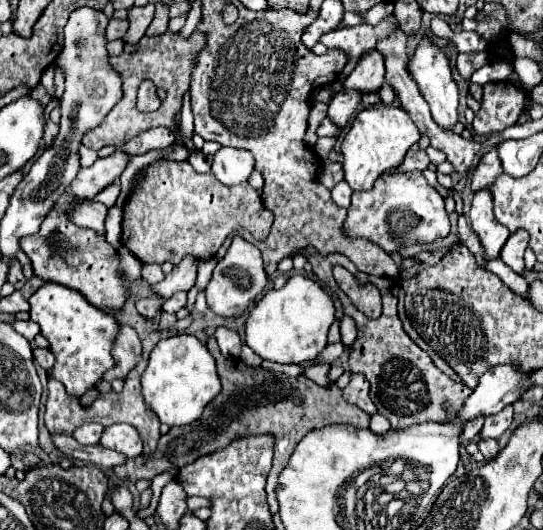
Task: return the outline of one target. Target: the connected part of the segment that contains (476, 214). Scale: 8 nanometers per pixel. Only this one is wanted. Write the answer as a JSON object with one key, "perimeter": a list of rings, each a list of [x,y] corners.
{"perimeter":[[[491,190],[475,192],[471,212],[469,212],[469,222],[477,232],[481,244],[485,246],[487,256],[497,258],[511,232],[505,226],[499,226],[499,222],[495,222],[495,216],[491,214],[491,210],[493,210]]]}

